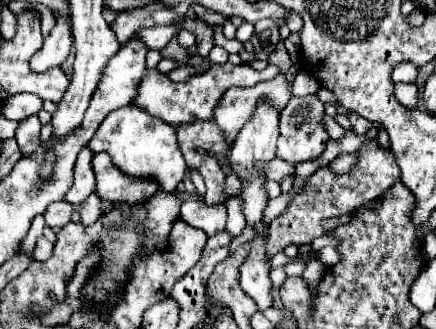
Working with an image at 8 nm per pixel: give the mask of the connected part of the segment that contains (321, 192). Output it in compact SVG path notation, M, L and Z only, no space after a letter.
M366 140L358 150L358 160L354 168L346 174L334 174L328 166L318 168L312 176L308 176L302 192L298 192L290 202L288 208L272 220L268 228L268 260L284 250L288 244L308 246L314 238L326 234L320 226L322 218L342 216L352 212L354 208L364 206L366 202L376 200L382 196L394 182L400 180L400 168L394 160L394 154L378 144L378 140Z

